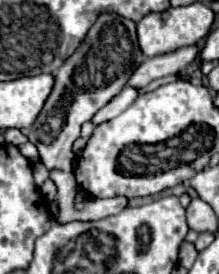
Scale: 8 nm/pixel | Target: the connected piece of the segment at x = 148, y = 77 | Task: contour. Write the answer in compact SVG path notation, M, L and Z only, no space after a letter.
M187 45L181 47L173 53L165 53L165 55L157 55L151 59L145 59L137 71L131 75L129 85L131 87L145 87L149 85L153 79L165 77L165 75L173 75L179 71L185 71L189 63L193 63L199 57L199 45Z

